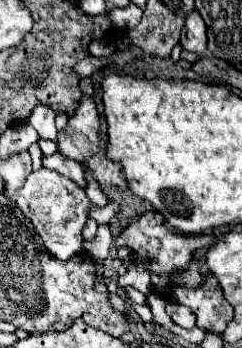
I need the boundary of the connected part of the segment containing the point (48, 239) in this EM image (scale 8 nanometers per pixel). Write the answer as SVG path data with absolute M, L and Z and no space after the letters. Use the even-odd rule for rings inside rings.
M41 167L39 171L33 171L27 177L27 181L21 189L21 195L29 203L29 219L35 227L35 231L39 233L39 237L43 239L45 247L49 249L49 253L53 257L67 261L67 259L83 253L81 229L89 217L87 215L89 199L79 185L75 185L71 179L63 177L57 171Z

